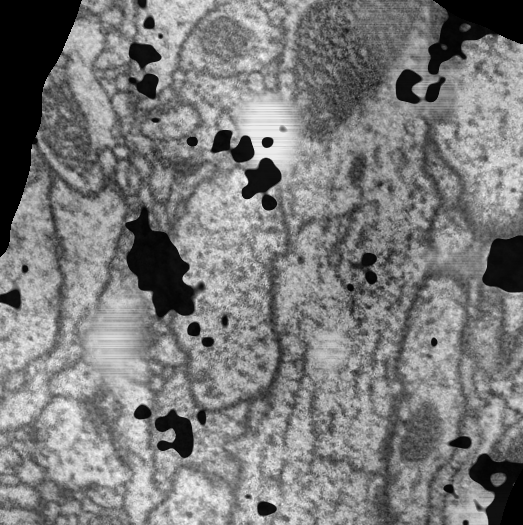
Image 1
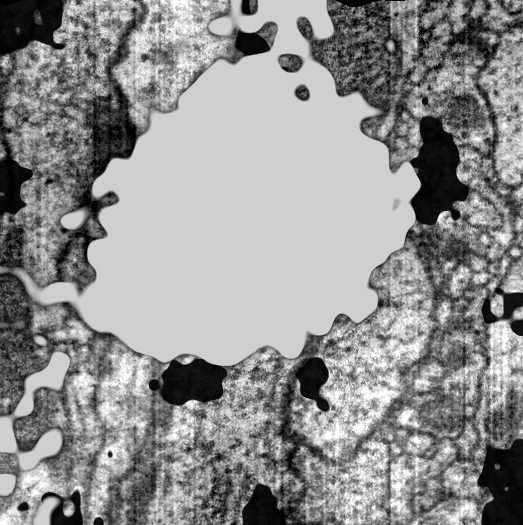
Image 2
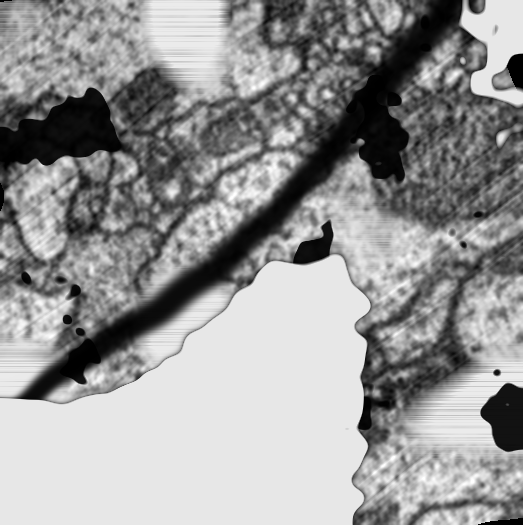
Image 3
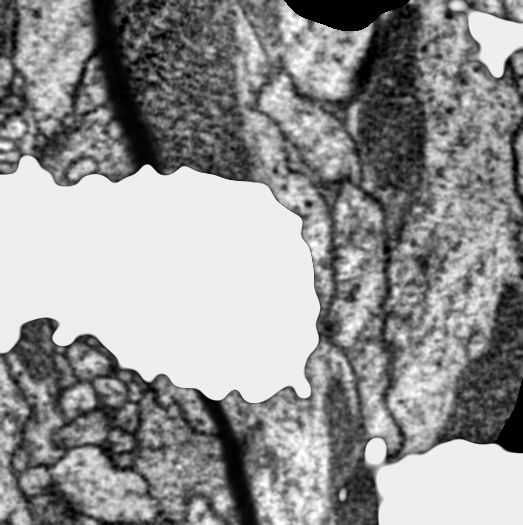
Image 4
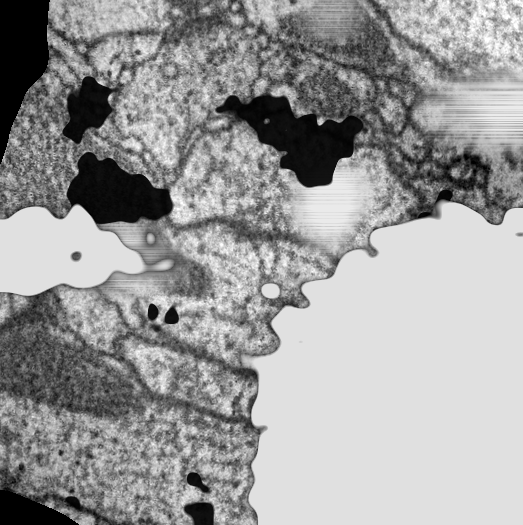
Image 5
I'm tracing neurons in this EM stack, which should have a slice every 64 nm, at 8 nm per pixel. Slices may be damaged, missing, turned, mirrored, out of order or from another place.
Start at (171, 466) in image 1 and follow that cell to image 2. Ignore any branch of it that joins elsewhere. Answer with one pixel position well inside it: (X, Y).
(352, 494)

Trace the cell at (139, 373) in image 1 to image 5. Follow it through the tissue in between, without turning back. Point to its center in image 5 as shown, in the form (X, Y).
(415, 145)

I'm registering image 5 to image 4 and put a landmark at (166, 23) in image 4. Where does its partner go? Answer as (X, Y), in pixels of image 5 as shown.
(15, 151)

